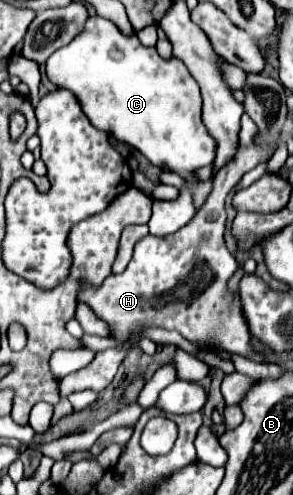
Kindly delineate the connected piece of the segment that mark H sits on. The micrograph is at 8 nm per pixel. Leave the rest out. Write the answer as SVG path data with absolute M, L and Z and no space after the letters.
M242 115L236 153L216 173L212 191L192 225L186 225L180 233L170 237L146 235L140 243L136 243L132 261L120 275L108 277L108 281L100 287L88 283L80 285L76 301L86 303L102 321L112 325L112 329L116 329L114 337L120 341L142 331L144 327L164 327L182 333L188 341L200 347L238 353L256 363L266 361L264 353L258 353L252 345L240 293L232 293L228 289L228 281L234 277L238 263L224 241L226 195L246 171L254 169L262 161L268 161L276 149L276 145L254 145L254 133L256 125L248 115Z

